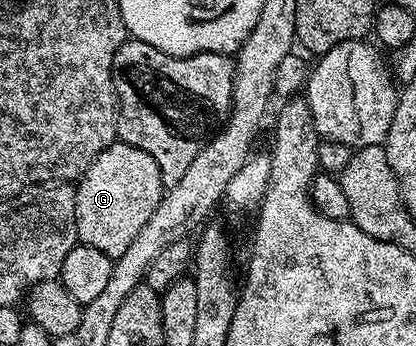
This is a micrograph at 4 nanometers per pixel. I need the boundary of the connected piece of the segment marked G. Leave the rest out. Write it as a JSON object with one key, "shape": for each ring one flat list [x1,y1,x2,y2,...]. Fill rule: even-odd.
{"shape":[[115,140,92,160,92,164,77,179,76,228,78,240,83,246,97,248,104,256,118,259,124,256,132,240,140,236,140,228,148,224,152,212,160,204,164,187,160,164,140,148]]}

